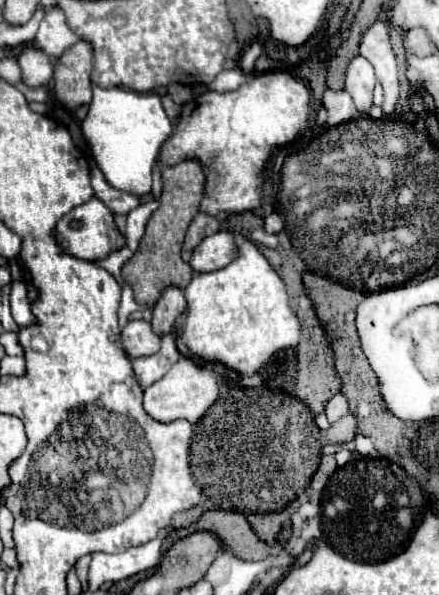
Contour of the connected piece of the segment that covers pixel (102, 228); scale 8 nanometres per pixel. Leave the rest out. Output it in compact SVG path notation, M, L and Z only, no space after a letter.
M91 198L89 202L73 208L69 214L65 214L59 224L57 224L57 242L67 254L73 254L75 258L85 258L85 260L101 260L109 256L113 250L119 250L125 246L125 238L117 232L113 214L105 210L105 204L97 198Z

